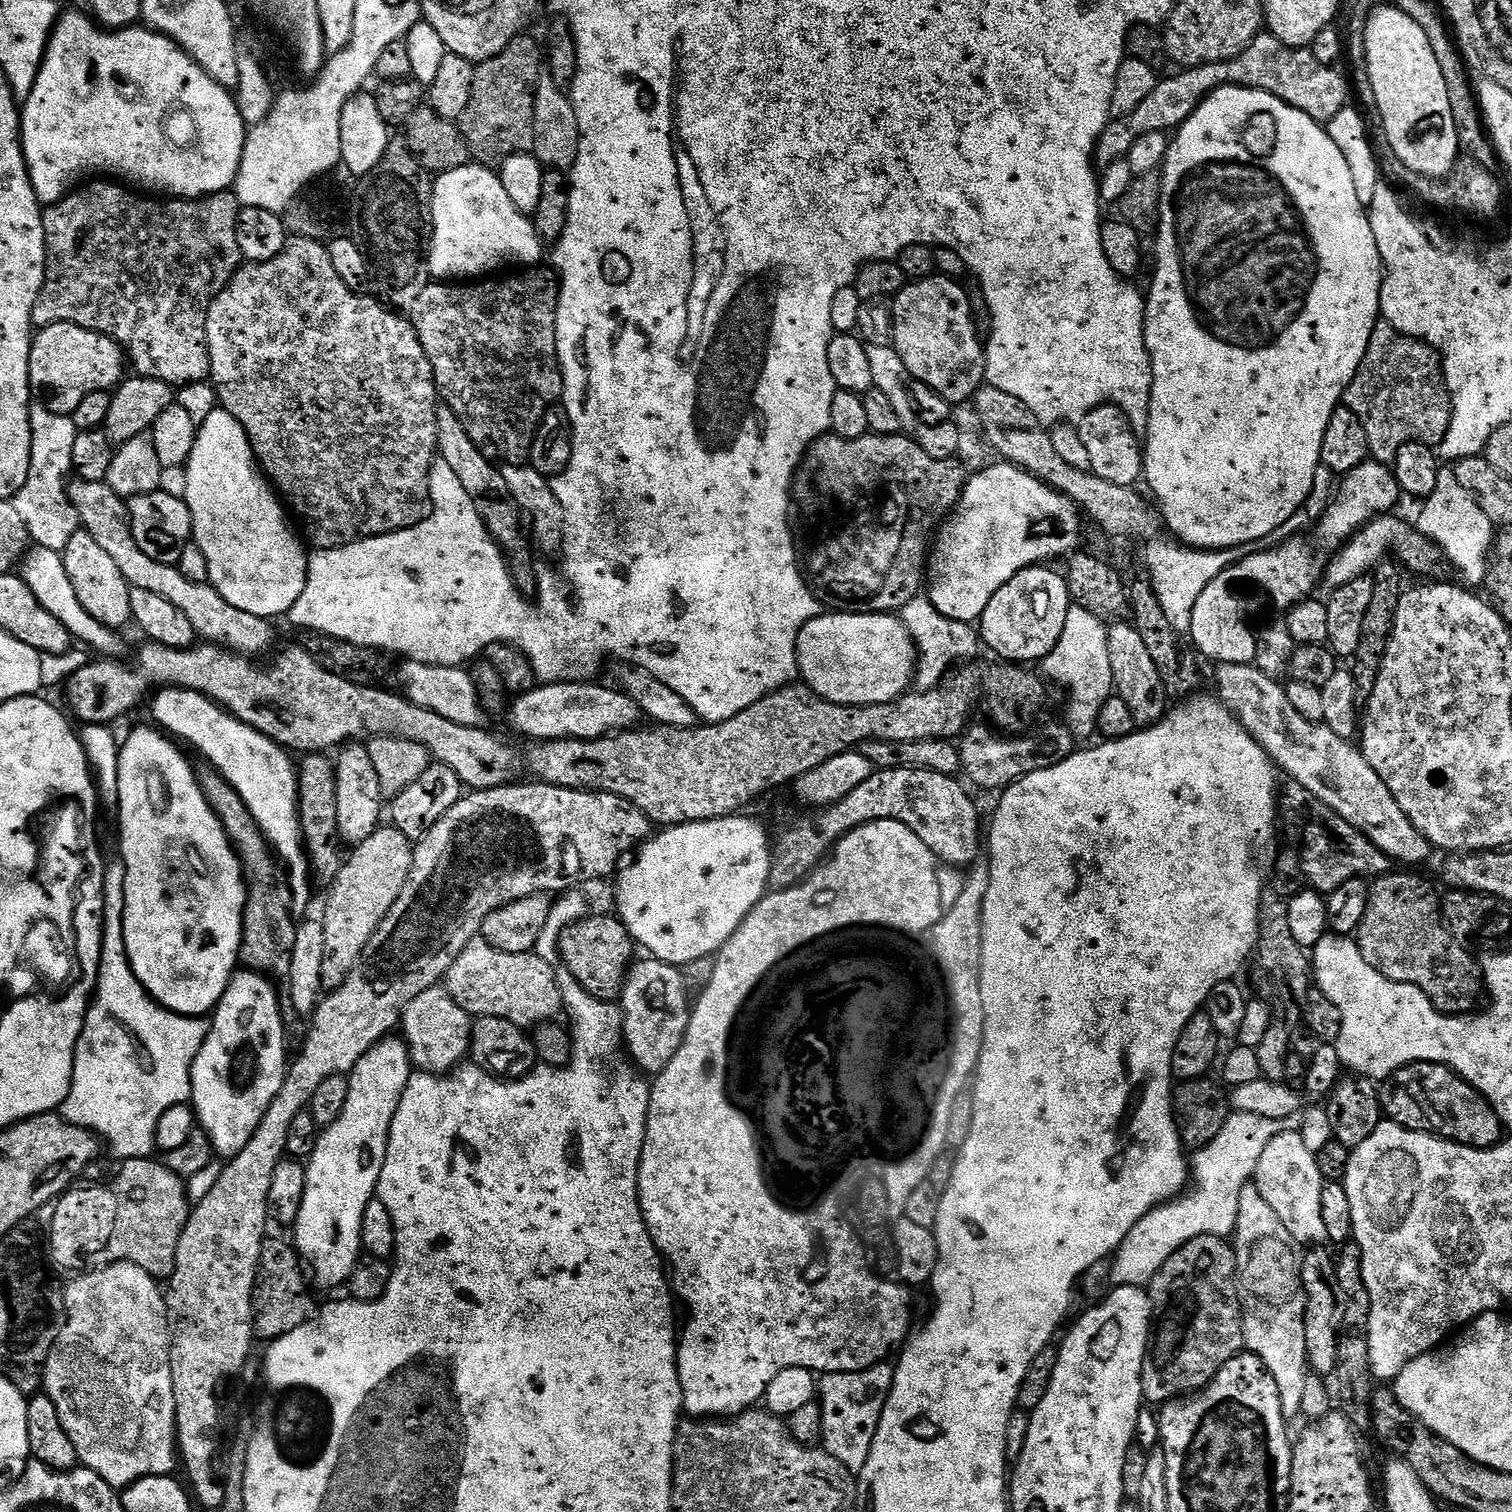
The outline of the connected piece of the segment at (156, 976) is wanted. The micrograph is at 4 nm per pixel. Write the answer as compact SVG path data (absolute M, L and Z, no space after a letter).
M136 728L128 737L122 740L120 757L117 762L118 794L120 795L120 852L119 859L124 861L126 878L124 889L126 890L126 906L124 907L124 941L126 942L126 954L138 982L151 994L157 1004L163 1008L169 1008L183 1016L203 1016L209 1013L219 1004L222 994L232 983L232 977L238 968L240 958L240 946L244 943L244 907L248 901L248 885L244 878L244 868L240 865L240 856L233 848L218 814L206 802L202 790L196 781L196 769L193 761L187 760L163 731L152 728Z

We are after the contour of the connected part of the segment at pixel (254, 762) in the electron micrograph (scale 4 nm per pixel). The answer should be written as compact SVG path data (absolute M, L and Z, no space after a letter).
M161 688L151 697L151 704L152 716L157 720L155 723L165 733L189 740L200 751L199 755L210 761L224 775L226 782L238 790L254 822L258 822L263 830L273 853L286 865L293 909L297 913L306 911L312 900L314 884L310 879L308 854L304 851L304 835L300 829L296 785L298 768L291 760L293 757L289 749L280 747L258 730L236 719L232 713L225 712L219 704L213 704L205 696L186 688Z

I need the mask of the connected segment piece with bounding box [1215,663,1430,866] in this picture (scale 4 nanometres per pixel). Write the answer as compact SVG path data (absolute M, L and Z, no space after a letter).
M1221 664L1215 670L1217 697L1236 713L1240 724L1262 745L1273 763L1283 773L1285 771L1289 775L1288 778L1293 783L1302 785L1306 790L1310 790L1310 794L1314 794L1314 798L1326 802L1330 810L1346 818L1350 826L1359 828L1361 832L1367 834L1370 842L1378 846L1378 850L1382 850L1393 861L1402 860L1406 863L1403 865L1412 866L1408 864L1420 864L1427 858L1430 851L1428 839L1413 826L1410 818L1406 818L1402 806L1394 802L1394 794L1390 794L1386 782L1378 778L1374 766L1366 762L1363 752L1352 740L1338 738L1338 734L1334 734L1334 730L1327 728L1323 722L1315 724L1303 718L1290 703L1285 685L1263 674L1254 664Z

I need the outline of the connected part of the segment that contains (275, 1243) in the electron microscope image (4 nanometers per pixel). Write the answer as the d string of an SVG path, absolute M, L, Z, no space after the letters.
M269 1239L265 1243L260 1255L260 1271L256 1274L256 1289L252 1295L252 1326L255 1335L259 1339L261 1336L264 1342L282 1338L309 1320L313 1308L303 1271L302 1257L289 1241L287 1244L284 1240Z

